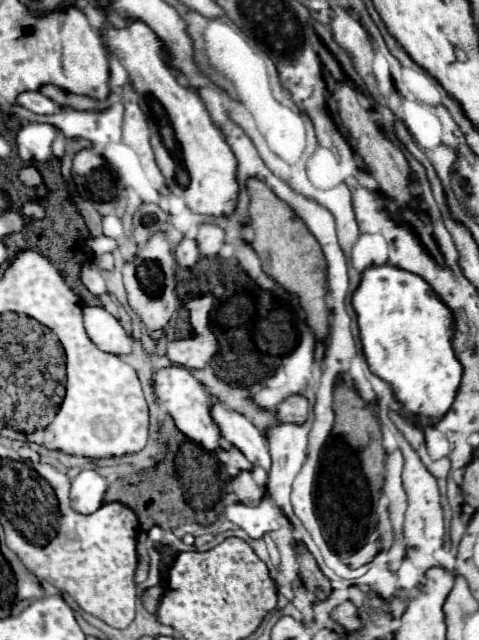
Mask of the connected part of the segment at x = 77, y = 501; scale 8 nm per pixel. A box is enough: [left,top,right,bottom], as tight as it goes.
[71,469,107,515]

